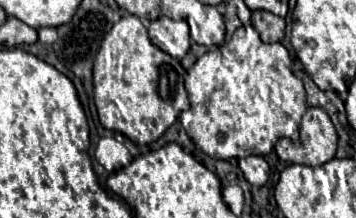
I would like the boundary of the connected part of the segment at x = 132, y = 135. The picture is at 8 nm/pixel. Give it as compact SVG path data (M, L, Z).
M138 16L120 18L112 26L112 30L104 36L94 60L94 102L96 102L100 124L108 130L122 132L138 146L156 142L178 120L180 112L190 108L190 100L184 90L184 74L186 70L180 66L176 58L168 56L166 52L162 52L158 46L150 42L148 32Z

